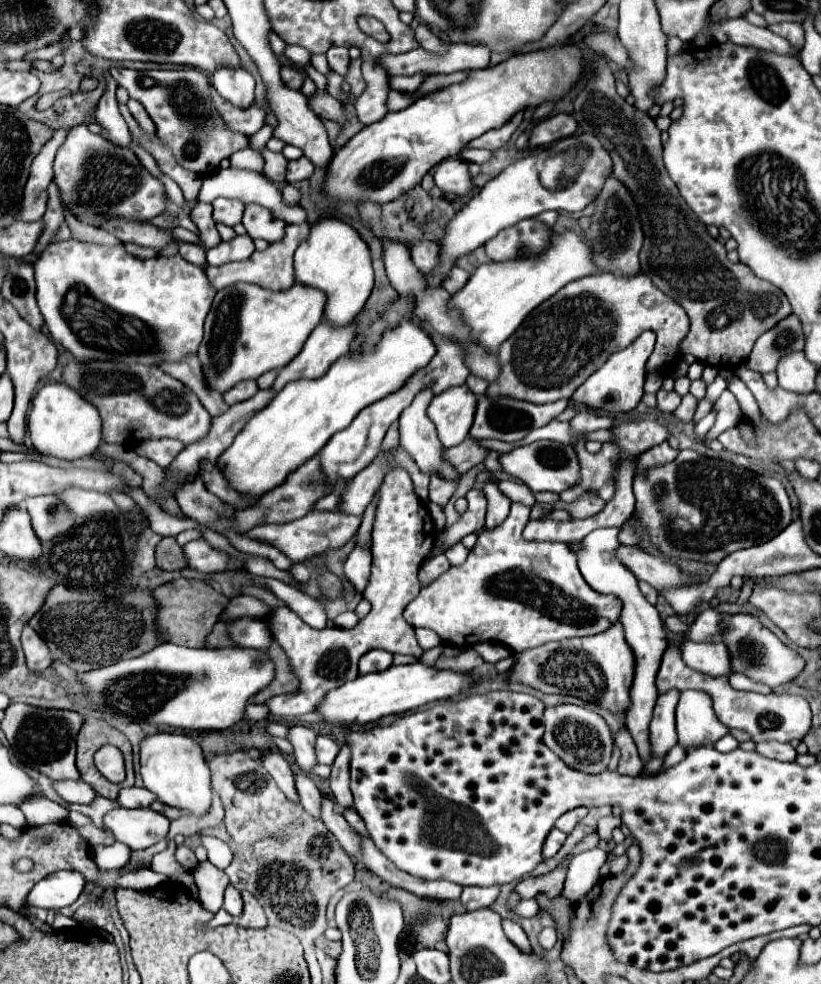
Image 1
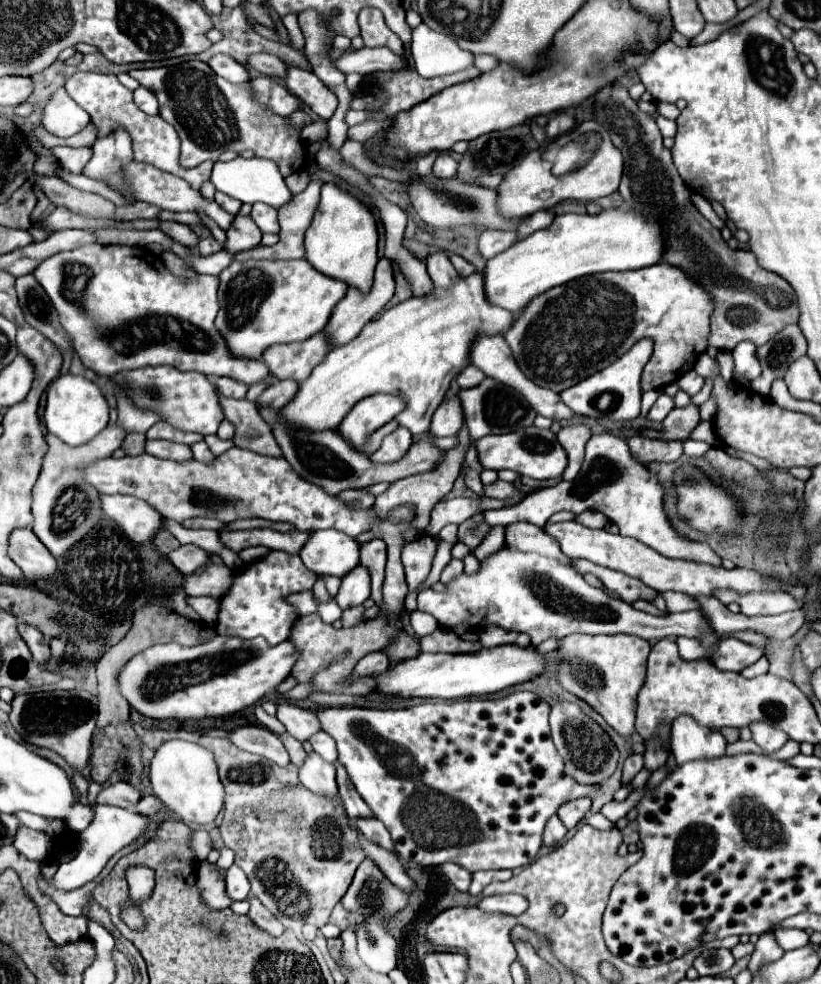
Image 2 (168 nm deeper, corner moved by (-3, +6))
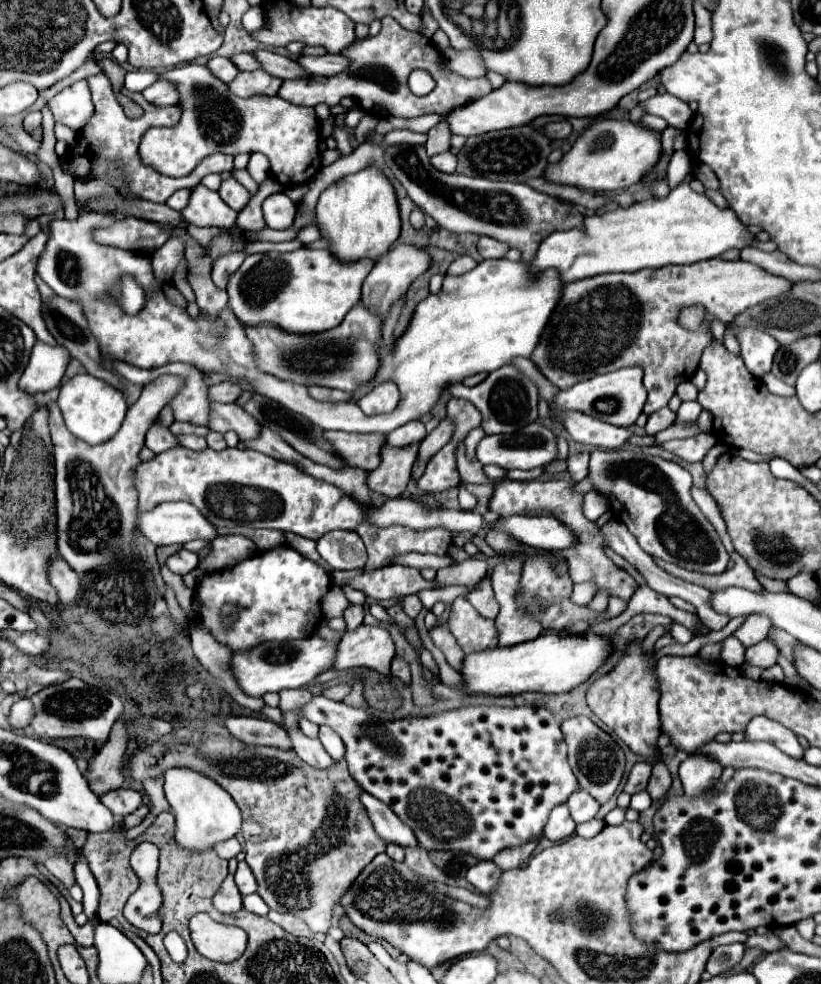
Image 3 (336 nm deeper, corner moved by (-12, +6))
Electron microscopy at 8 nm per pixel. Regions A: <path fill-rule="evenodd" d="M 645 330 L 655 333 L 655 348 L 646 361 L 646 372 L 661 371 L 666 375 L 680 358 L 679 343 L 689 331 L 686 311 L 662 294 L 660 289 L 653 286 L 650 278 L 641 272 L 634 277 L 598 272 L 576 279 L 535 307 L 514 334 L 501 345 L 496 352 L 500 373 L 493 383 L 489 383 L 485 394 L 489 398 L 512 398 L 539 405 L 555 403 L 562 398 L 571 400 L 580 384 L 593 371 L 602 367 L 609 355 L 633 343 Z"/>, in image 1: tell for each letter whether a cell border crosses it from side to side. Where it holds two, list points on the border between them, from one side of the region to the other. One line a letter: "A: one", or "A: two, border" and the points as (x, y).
A: one

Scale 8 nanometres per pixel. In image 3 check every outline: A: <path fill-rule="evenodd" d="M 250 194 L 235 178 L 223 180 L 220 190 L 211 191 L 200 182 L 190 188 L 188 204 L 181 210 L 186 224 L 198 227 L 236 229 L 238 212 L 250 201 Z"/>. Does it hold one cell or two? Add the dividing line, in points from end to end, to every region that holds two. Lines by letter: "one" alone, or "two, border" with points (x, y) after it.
A: two, border (217, 191), (219, 196), (237, 213)

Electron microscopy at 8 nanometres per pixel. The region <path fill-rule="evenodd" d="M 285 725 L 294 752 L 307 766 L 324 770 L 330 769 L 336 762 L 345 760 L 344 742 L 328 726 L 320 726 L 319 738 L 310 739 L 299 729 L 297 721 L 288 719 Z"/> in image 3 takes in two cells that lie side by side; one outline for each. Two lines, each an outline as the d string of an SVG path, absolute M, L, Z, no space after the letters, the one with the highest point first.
M288 719L285 725L292 740L294 752L304 763L307 763L307 766L312 766L313 769L318 770L330 769L334 766L336 761L324 749L320 738L310 739L306 737L299 729L298 722L293 719Z
M320 726L320 741L324 749L331 755L334 761L339 762L345 760L345 746L340 736L328 726Z

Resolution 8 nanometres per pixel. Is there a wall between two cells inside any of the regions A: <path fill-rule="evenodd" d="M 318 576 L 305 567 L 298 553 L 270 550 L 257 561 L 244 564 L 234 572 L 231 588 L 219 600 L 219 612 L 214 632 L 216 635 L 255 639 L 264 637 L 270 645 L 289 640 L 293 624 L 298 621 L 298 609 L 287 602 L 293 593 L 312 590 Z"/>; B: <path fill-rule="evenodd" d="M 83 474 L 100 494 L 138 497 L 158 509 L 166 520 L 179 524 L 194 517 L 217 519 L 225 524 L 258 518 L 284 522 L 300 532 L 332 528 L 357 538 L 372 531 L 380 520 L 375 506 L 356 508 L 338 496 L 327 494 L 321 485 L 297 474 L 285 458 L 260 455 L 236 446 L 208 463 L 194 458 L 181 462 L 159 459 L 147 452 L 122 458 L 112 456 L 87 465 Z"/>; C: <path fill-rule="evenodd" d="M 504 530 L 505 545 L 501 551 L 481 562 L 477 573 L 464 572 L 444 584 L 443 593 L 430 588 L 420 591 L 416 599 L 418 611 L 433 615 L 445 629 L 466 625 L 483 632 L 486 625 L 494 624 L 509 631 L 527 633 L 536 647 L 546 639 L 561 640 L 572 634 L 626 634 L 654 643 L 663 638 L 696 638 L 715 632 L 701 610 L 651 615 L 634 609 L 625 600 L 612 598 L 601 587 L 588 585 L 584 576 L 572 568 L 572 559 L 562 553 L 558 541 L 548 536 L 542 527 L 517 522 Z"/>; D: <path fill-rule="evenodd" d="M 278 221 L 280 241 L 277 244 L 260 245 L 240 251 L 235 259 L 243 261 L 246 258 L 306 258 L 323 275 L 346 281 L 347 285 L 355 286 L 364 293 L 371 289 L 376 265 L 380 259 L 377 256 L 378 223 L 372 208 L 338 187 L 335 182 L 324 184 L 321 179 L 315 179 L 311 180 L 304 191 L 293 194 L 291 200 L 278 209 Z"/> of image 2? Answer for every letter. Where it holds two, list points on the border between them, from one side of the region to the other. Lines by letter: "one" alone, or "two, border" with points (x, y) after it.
A: one
B: one
C: one
D: two, border (323, 183), (320, 186), (316, 209), (304, 232), (304, 257)

